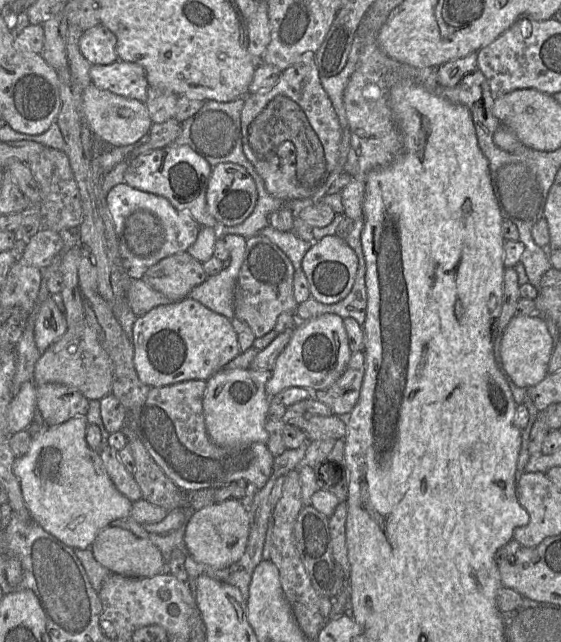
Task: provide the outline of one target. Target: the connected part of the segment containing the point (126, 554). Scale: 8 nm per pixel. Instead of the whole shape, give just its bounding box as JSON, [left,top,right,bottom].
[91,526,166,577]

